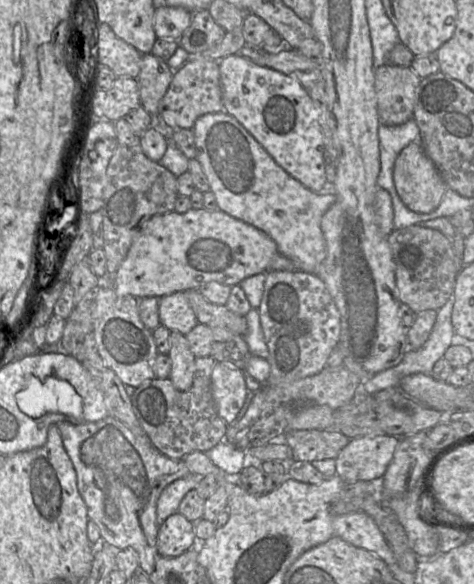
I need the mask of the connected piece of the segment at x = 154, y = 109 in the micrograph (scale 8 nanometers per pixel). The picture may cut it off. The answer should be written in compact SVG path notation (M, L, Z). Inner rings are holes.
M143 54L141 71L137 82L139 85L141 106L154 118L159 115L159 105L173 79L172 70L167 61L153 55Z

